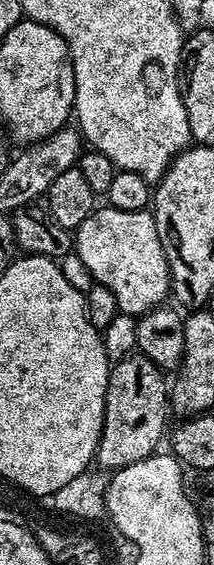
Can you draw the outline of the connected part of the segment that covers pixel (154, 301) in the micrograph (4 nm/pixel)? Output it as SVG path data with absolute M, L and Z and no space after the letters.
M109 206L99 207L80 226L72 236L73 251L78 253L80 262L88 266L88 270L94 275L99 285L103 284L114 295L118 303L119 313L133 316L143 316L144 313L159 307L165 296L171 295L170 271L164 254L164 246L160 246L160 234L156 230L153 211L133 212L132 210L116 210Z

